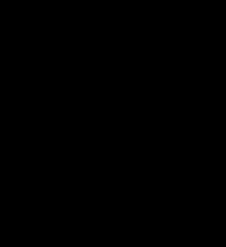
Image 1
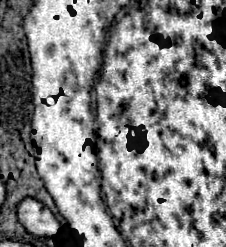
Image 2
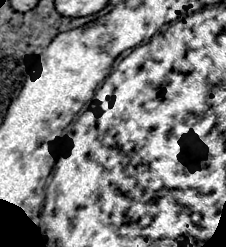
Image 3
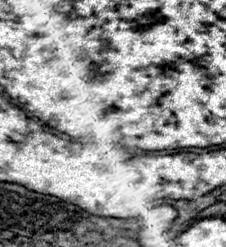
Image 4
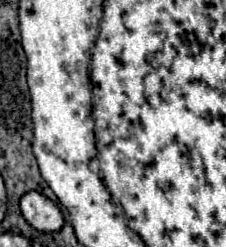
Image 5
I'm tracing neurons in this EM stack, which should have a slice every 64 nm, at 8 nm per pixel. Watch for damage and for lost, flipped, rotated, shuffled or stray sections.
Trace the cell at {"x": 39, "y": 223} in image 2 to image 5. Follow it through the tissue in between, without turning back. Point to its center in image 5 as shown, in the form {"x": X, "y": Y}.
{"x": 42, "y": 215}

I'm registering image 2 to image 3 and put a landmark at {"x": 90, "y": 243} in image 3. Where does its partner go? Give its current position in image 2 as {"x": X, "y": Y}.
{"x": 171, "y": 19}

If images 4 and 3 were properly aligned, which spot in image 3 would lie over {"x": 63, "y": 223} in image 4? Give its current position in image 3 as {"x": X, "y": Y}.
{"x": 7, "y": 63}

